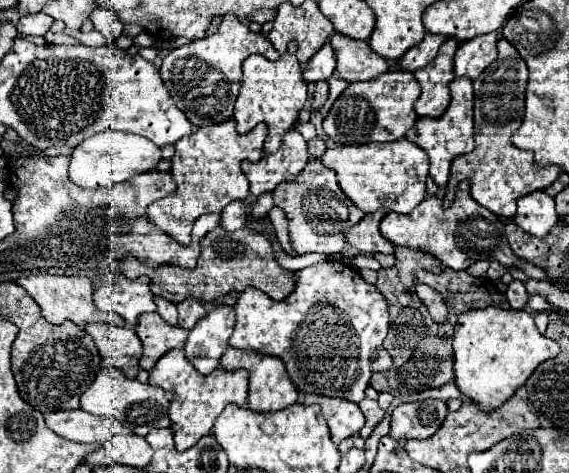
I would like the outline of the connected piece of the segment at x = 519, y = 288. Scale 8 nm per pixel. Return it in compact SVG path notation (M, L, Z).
M512 281L512 283L508 285L506 299L508 299L508 303L510 303L512 309L522 309L522 307L528 303L528 293L526 293L524 283L520 283L520 281Z

